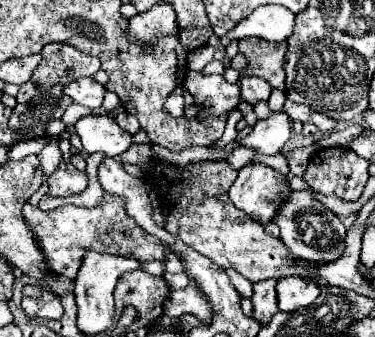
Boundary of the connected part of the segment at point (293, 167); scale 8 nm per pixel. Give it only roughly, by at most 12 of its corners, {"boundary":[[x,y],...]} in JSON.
{"boundary":[[301,147],[283,153],[289,171],[297,177],[305,175],[315,147]]}

